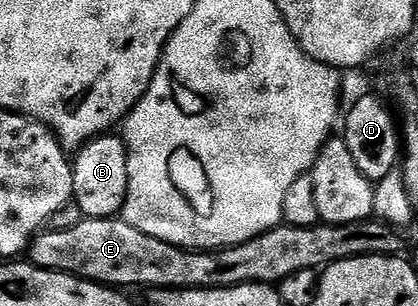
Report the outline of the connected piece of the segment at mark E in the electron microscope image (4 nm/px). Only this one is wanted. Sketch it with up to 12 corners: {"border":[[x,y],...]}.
{"border":[[123,218],[42,231],[36,268],[118,290],[280,285],[400,253],[380,218],[199,252]]}

